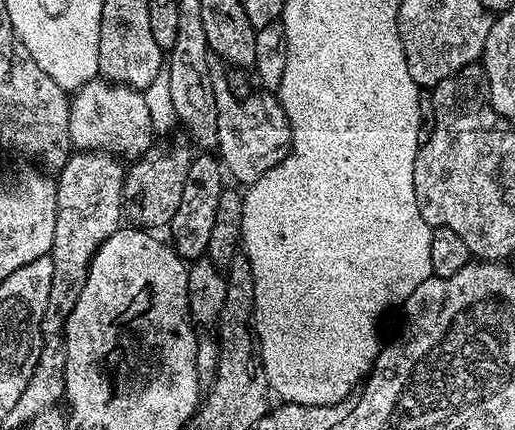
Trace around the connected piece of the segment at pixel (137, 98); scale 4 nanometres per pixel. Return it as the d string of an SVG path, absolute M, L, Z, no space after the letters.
M98 76L72 95L69 104L69 144L74 151L101 150L122 160L136 160L155 141L155 114L146 95L129 86L117 86Z

